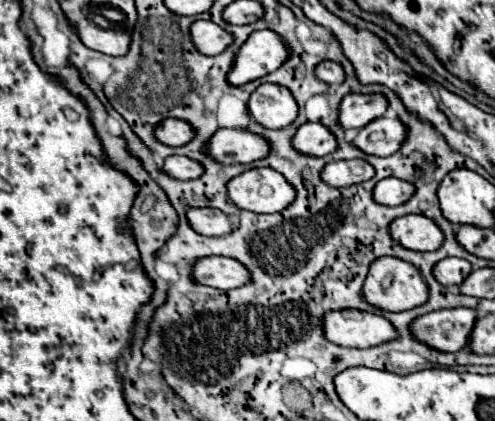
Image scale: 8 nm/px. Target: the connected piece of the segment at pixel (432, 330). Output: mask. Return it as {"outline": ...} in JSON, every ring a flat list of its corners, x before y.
{"outline":[[451,308,437,310,417,318,411,324,411,332,423,344,441,352,459,352,469,344,469,328,477,320,473,308]]}

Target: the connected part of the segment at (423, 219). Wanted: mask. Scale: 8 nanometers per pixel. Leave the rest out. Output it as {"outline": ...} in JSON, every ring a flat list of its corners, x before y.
{"outline":[[407,214,391,224,391,236,405,248,425,252,425,250,437,250,441,248,445,234,433,220,427,216,417,216,417,214]]}

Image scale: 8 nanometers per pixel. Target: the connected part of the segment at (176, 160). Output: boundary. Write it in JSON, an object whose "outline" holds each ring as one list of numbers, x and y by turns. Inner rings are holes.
{"outline":[[169,156,163,162,163,170,179,180,195,180,199,178,205,168,201,164,197,164,197,160,189,160,187,156]]}

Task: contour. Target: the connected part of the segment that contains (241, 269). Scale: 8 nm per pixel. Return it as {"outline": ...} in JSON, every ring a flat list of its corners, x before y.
{"outline":[[209,256,197,260,193,276,197,282,221,290,233,290,249,284,251,280,247,266,243,266,239,260,225,256]]}

